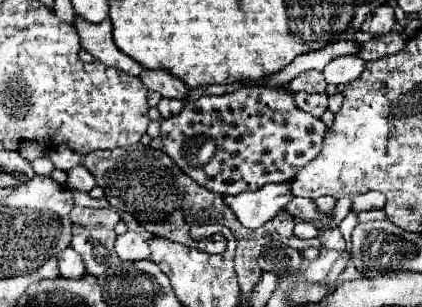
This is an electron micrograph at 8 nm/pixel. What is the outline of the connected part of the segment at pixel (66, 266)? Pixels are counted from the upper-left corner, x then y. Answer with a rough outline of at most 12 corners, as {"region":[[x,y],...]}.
{"region":[[72,248],[58,254],[64,278],[86,274],[82,256]]}

